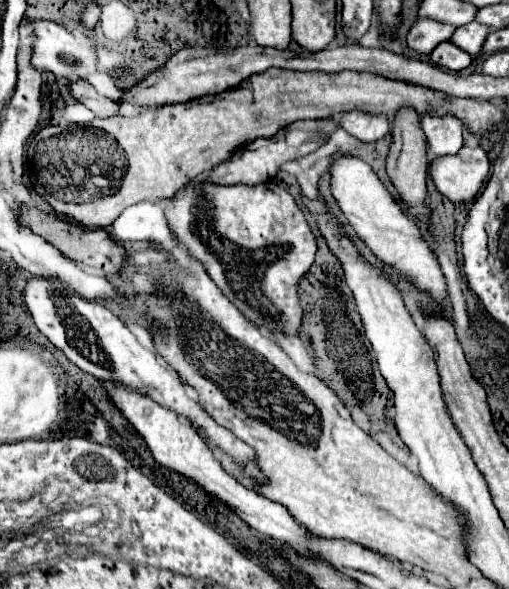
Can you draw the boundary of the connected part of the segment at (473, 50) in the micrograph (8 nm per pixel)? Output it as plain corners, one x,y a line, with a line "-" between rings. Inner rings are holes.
474,20
474,22
466,24
466,26
460,26
450,40
452,40
456,46
460,46
462,50
466,50
468,54
476,56
476,54
480,54
480,50
482,50
482,46
484,46
488,34
490,34
490,28

